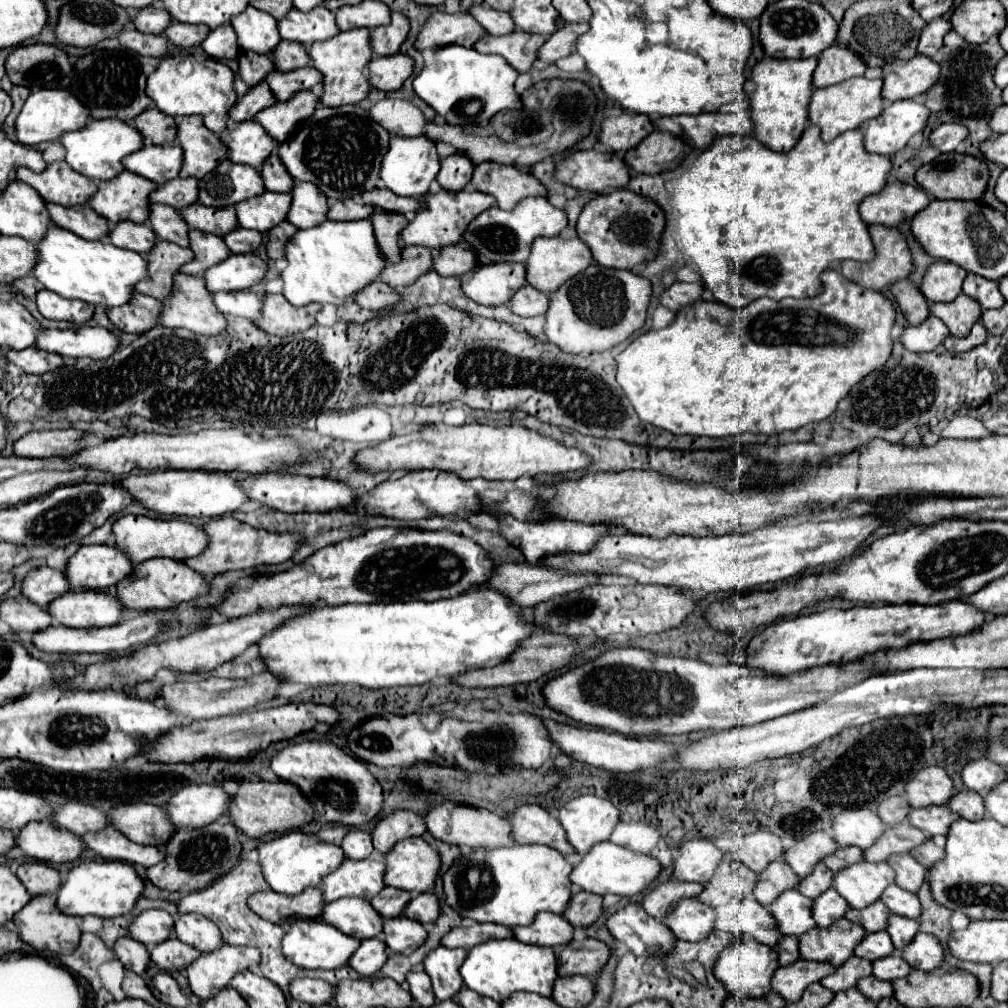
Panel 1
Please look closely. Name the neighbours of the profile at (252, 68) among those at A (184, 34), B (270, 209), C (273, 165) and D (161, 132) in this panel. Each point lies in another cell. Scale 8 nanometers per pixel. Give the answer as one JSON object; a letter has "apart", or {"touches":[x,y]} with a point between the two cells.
{"A":"apart","B":"apart","C":"apart","D":"apart"}

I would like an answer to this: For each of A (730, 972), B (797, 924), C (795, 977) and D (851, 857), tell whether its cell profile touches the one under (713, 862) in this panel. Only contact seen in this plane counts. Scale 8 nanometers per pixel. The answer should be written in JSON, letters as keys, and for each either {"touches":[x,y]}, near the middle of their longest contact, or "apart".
{"A":"apart","B":"apart","C":"apart","D":"apart"}

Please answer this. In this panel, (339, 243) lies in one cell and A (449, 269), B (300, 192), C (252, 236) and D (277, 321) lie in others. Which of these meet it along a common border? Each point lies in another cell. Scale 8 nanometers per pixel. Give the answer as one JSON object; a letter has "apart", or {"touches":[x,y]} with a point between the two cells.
{"A":"apart","B":{"touches":[313,226]},"C":"apart","D":{"touches":[299,306]}}

